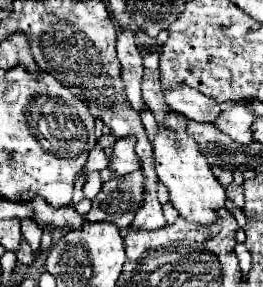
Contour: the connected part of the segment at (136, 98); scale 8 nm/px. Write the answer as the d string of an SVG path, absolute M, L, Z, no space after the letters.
M123 28L117 34L117 56L121 62L121 80L125 84L125 94L133 110L141 112L141 78L143 78L143 62L141 54L135 46L135 34L129 28Z

